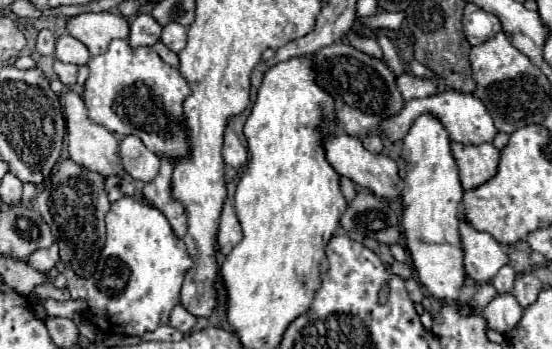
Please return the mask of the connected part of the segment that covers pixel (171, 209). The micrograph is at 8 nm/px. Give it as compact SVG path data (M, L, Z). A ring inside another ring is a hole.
M161 156L161 170L159 170L157 178L143 184L141 192L157 210L161 210L165 214L175 236L183 238L187 232L187 220L183 214L183 208L171 198L171 170L173 170L171 162L165 156Z

